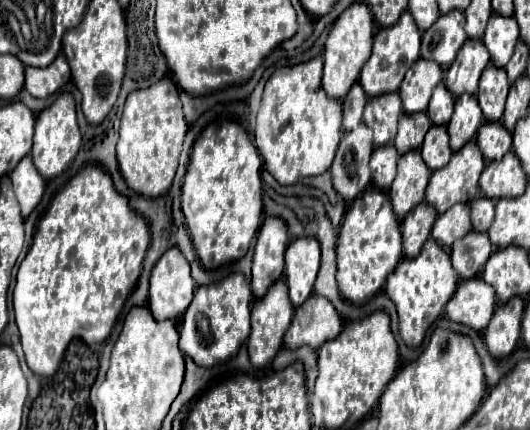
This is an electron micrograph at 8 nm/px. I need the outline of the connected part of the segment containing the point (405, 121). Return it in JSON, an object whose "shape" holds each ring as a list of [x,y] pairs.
{"shape":[[[425,111],[423,113],[413,113],[413,115],[403,113],[399,117],[399,133],[393,141],[397,151],[403,155],[411,149],[419,149],[429,127],[431,127],[431,121],[429,121]]]}

